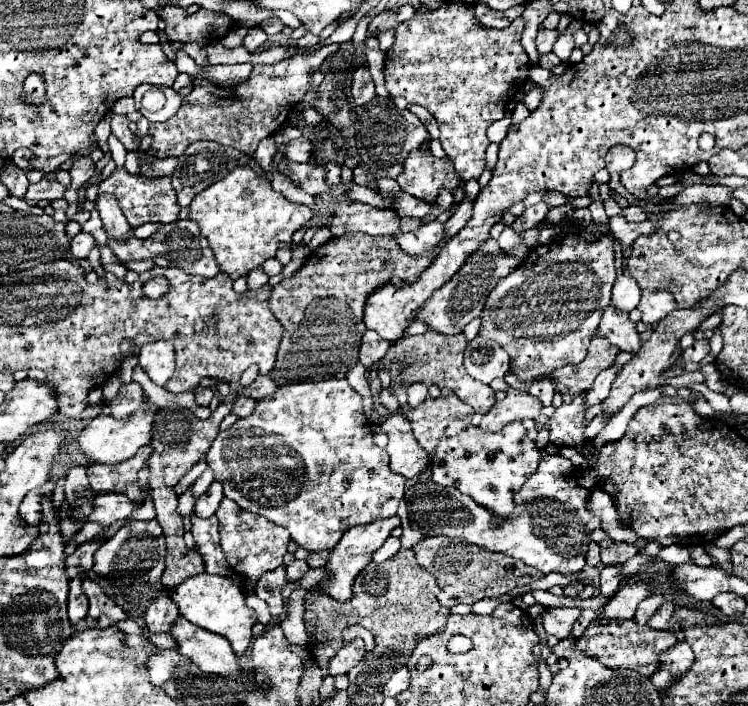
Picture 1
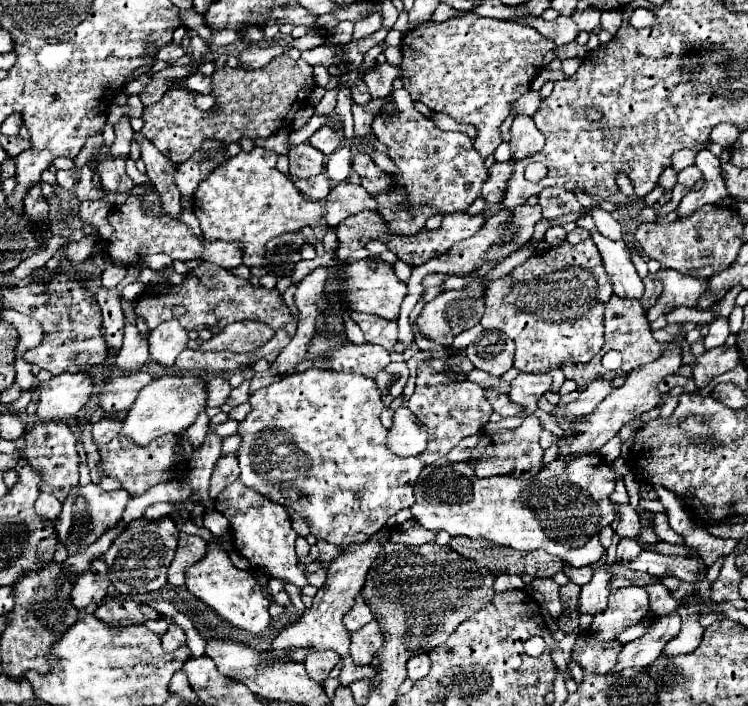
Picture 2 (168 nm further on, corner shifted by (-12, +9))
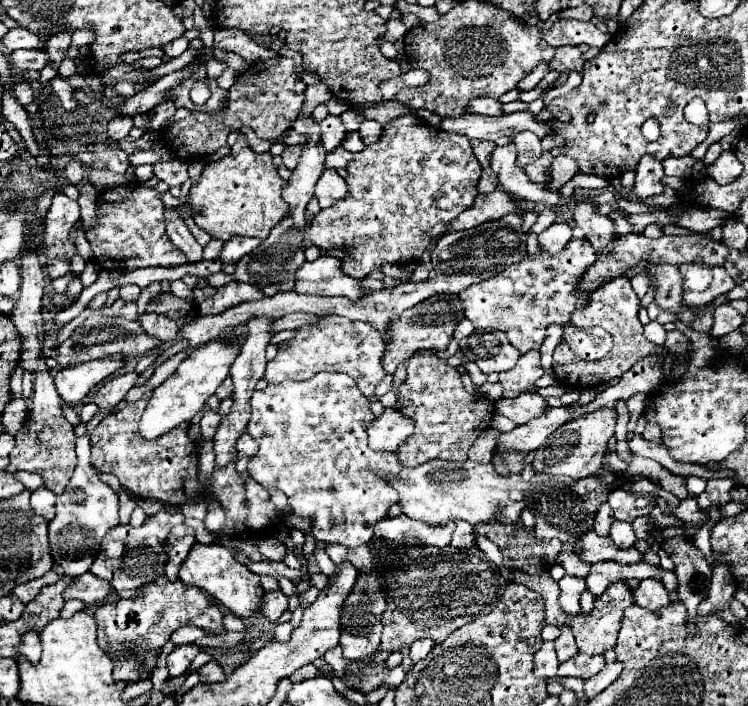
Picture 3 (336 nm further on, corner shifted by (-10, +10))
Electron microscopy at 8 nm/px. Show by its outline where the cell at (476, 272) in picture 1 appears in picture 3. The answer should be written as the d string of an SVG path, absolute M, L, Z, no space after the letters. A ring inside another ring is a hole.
M436 295L430 297L402 313L402 317L396 321L396 325L388 325L386 331L390 333L390 341L386 343L384 357L382 357L382 367L386 369L386 375L392 375L400 363L412 357L414 351L418 349L434 349L434 351L444 351L452 339L452 333L460 319L464 317L462 303L456 295Z

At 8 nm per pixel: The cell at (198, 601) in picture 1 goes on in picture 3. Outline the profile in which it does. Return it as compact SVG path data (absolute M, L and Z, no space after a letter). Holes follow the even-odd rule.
M194 543L186 561L182 563L182 569L178 577L184 581L184 585L194 585L210 593L214 599L218 599L228 611L234 615L246 619L260 611L260 603L264 597L264 589L260 585L260 577L252 573L246 565L238 563L228 547L224 545L202 545Z

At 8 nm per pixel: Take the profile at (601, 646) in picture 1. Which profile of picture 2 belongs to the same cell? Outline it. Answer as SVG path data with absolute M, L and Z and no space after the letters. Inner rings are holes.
M580 636L578 642L574 644L572 658L586 672L608 674L616 666L620 650L622 650L622 644L618 640L600 642L600 640L592 638L592 636Z

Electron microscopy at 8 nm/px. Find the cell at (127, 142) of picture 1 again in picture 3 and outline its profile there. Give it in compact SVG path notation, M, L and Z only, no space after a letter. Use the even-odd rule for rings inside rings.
M166 209L164 217L166 217L166 231L170 241L174 241L174 245L180 251L184 251L184 255L188 257L188 263L202 261L202 245L198 245L198 241L192 237L192 233L184 225L184 219L178 215L178 211Z

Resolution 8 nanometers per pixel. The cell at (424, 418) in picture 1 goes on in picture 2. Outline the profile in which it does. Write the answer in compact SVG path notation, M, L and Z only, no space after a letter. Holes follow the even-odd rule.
M426 362L418 364L416 390L408 400L408 408L428 428L428 448L424 450L424 454L420 454L420 458L426 464L432 464L434 460L446 456L462 438L476 434L492 414L492 406L488 404L484 390L478 384L470 380L452 382L444 372L442 374L432 372L432 366Z

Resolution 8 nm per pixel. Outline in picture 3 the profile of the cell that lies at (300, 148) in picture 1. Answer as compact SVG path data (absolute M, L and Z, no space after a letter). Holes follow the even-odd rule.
M328 115L324 121L320 121L320 135L322 135L322 145L326 151L336 149L346 135L346 129L344 129L340 117Z

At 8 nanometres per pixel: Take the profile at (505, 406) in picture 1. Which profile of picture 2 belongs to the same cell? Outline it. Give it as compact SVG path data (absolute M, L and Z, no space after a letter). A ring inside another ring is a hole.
M520 374L516 380L512 380L512 390L510 390L510 400L524 406L528 414L532 414L538 406L536 402L550 390L552 380L550 376L536 376L536 374Z

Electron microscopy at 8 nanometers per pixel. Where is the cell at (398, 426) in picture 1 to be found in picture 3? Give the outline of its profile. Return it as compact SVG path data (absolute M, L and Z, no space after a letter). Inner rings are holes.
M384 409L380 417L370 421L366 427L368 445L380 451L394 451L400 443L404 443L414 433L412 419L400 415L396 409Z

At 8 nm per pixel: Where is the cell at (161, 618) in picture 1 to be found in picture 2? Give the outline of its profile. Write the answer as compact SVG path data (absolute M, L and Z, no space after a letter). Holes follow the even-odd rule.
M170 624L168 632L162 636L162 646L164 650L174 650L178 646L184 646L186 644L186 636L182 632L182 628L178 624Z

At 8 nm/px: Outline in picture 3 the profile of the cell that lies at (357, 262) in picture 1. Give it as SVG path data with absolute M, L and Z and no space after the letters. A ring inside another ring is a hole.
M496 189L488 195L478 195L474 205L470 209L466 209L466 213L456 217L454 223L450 223L448 231L472 229L472 227L478 227L488 221L498 221L508 213L522 213L522 209L516 205L516 201L514 201L514 197L510 197L510 193Z

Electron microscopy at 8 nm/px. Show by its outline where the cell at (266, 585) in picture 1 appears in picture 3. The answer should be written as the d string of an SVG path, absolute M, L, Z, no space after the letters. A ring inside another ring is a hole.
M282 591L264 593L264 597L262 597L262 615L268 621L278 621L278 617L286 611L286 607L288 607L288 599Z

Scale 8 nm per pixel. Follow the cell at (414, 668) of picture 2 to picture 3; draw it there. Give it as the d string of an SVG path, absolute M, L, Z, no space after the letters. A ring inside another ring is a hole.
M418 639L418 641L414 641L412 647L410 647L410 657L412 657L412 661L418 663L420 659L424 659L434 645L436 645L436 643L434 643L432 639Z

